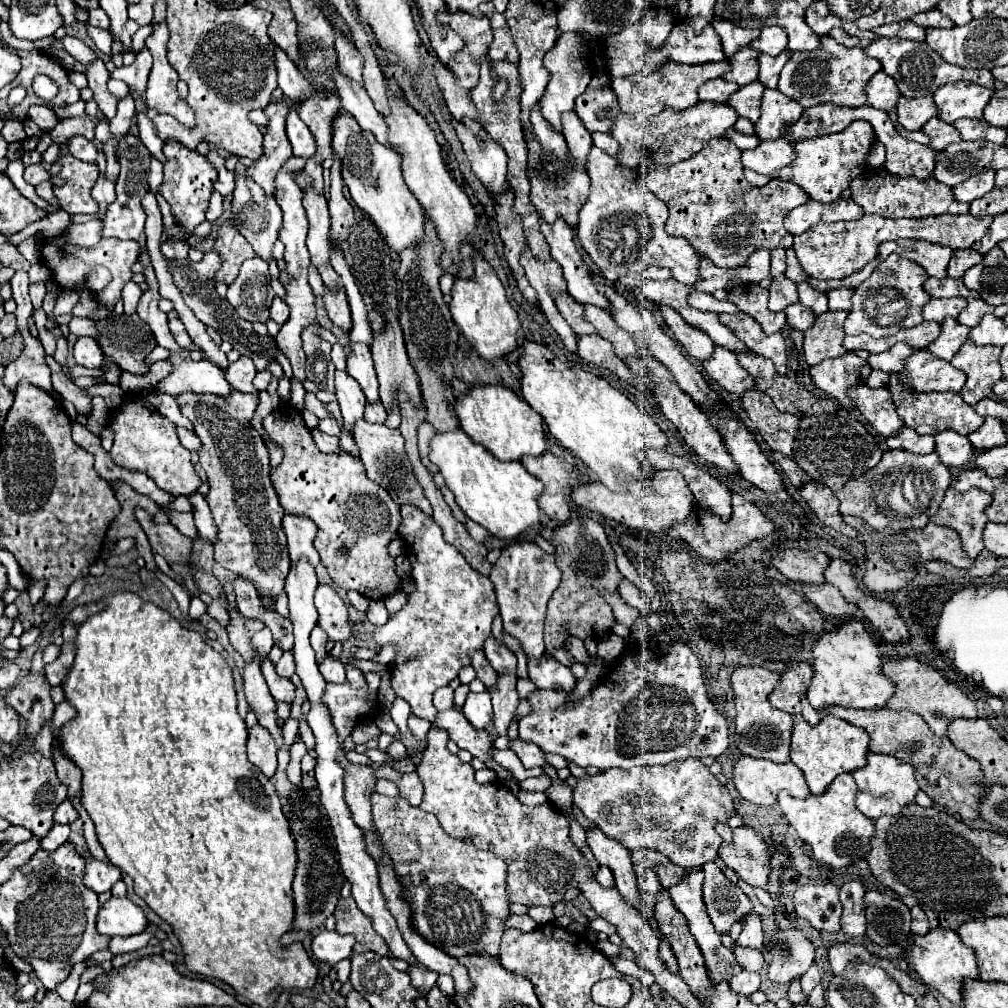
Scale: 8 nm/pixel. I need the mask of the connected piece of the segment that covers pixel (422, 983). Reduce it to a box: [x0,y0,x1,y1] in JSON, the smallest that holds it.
[408,965,438,995]

